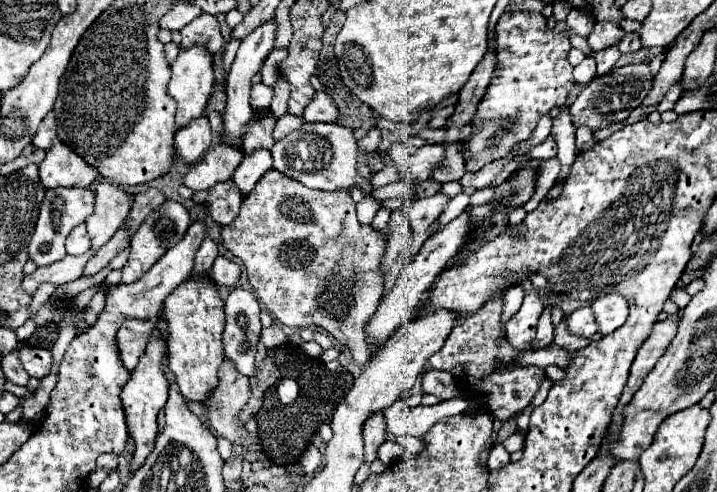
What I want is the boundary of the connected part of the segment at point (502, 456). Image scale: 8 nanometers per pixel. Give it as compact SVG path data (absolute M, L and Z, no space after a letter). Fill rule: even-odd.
M494 444L494 448L490 450L488 456L488 470L498 470L502 466L506 466L510 462L510 452L506 452L506 448L502 444Z

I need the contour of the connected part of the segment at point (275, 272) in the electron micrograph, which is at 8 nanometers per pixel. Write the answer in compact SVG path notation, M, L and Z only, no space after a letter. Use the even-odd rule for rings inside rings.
M268 170L254 186L254 190L242 200L238 218L222 228L224 246L242 260L248 272L248 282L258 302L284 326L304 328L320 326L346 344L352 352L352 360L358 366L366 366L376 348L366 340L366 326L376 314L384 276L380 274L380 260L386 248L384 232L372 230L372 226L360 226L356 220L356 204L350 190L310 190L302 182L286 178L278 170Z

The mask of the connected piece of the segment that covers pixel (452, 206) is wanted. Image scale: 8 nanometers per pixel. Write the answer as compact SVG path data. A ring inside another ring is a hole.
M462 192L462 194L458 194L458 196L454 196L452 200L450 200L450 204L444 208L444 212L440 214L440 228L444 226L444 224L448 224L452 218L456 218L460 212L464 212L468 208L468 196Z

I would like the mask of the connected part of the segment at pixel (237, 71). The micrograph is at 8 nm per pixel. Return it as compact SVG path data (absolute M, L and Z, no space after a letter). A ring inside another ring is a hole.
M276 20L272 22L264 22L262 26L258 26L254 32L250 32L236 54L236 60L230 68L228 80L226 80L226 92L228 92L228 104L226 104L226 112L224 112L224 122L226 122L226 134L228 140L226 144L234 146L234 144L242 144L244 138L244 126L252 116L250 110L250 88L252 88L252 76L258 74L262 70L264 60L268 58L268 54L274 50L274 42L276 42Z

